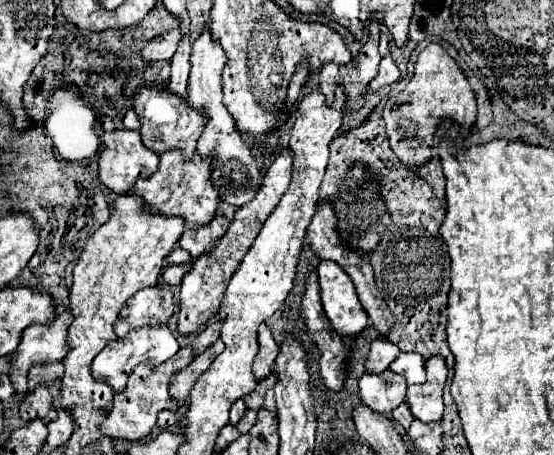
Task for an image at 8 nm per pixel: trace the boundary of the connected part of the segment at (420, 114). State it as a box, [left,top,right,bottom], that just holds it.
[383,43,477,167]

